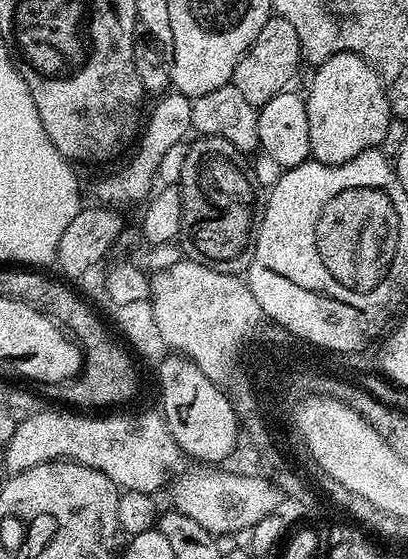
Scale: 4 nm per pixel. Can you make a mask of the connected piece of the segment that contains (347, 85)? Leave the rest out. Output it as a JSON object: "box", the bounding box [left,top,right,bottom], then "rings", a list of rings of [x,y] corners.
{"box":[304,54,391,166],"rings":[[[336,54],[312,71],[313,83],[304,95],[312,161],[338,166],[359,152],[380,147],[391,120],[389,101],[379,76],[358,54]]]}

